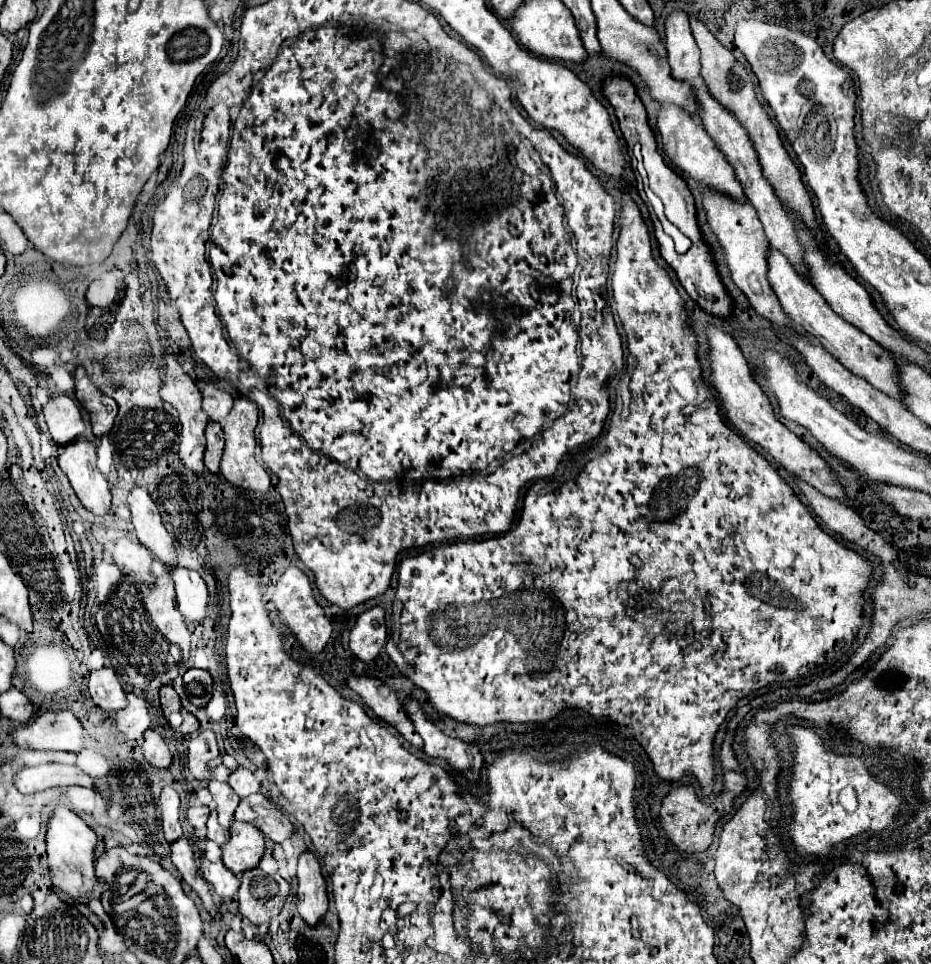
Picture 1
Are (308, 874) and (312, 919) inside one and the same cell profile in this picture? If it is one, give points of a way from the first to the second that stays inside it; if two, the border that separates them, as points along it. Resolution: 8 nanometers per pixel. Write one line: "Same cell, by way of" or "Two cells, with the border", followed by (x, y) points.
Same cell, by way of (310, 897)

